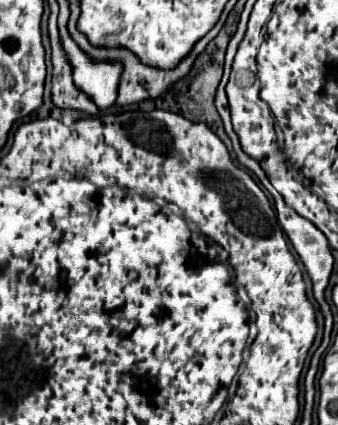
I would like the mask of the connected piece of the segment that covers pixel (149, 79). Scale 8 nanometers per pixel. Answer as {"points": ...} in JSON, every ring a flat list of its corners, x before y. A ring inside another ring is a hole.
{"points":[[120,49,120,53,116,57,122,57,122,61,124,61,122,77,120,77,120,85,118,85,118,99,116,99,118,107,148,101,148,99,158,99,158,97,170,93,174,83,184,79,194,65,194,57,188,57,174,71,158,71,158,69,150,69,150,67,142,65,126,49]]}

